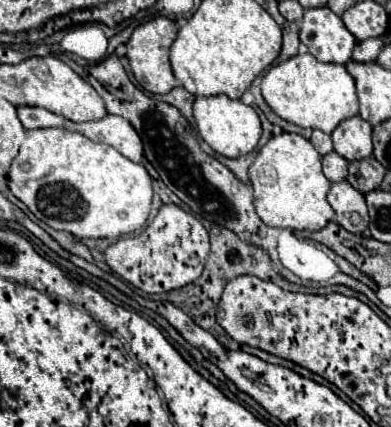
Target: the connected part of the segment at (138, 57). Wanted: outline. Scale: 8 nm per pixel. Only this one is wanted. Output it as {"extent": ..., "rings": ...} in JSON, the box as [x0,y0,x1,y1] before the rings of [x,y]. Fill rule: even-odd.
{"extent":[127,17,177,93],"rings":[[[157,17],[139,25],[127,41],[127,59],[137,83],[149,93],[169,93],[175,87],[175,77],[169,65],[169,47],[177,37],[177,25],[169,17]]]}

